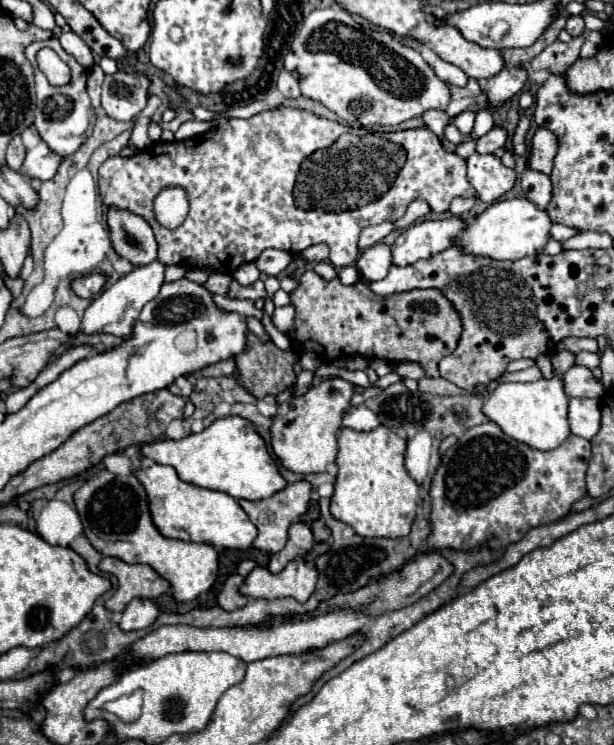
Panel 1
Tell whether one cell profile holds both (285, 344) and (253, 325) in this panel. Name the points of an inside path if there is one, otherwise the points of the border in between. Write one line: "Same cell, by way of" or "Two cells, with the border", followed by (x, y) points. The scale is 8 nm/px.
Two cells, with the border (260, 318), (261, 324), (263, 324), (265, 330), (267, 331), (267, 334), (269, 334), (270, 339)

